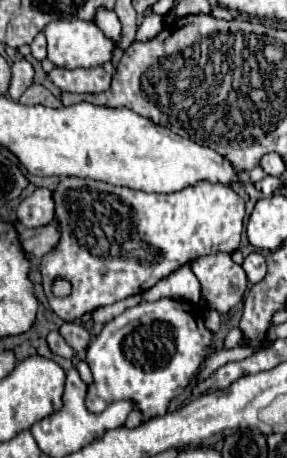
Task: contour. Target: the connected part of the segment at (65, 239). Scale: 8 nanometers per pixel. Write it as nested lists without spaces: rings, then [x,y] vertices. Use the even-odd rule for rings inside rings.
[[[61,178],[55,190],[55,220],[61,228],[59,244],[43,256],[41,274],[43,288],[51,310],[65,322],[81,320],[83,314],[97,310],[99,306],[115,304],[127,296],[139,294],[155,286],[161,278],[169,276],[177,268],[193,262],[195,258],[235,252],[241,242],[245,218],[245,202],[229,186],[199,182],[175,194],[147,194],[123,186],[111,186],[87,178]],[[63,278],[71,284],[71,294],[59,298],[53,294],[53,282]]]

